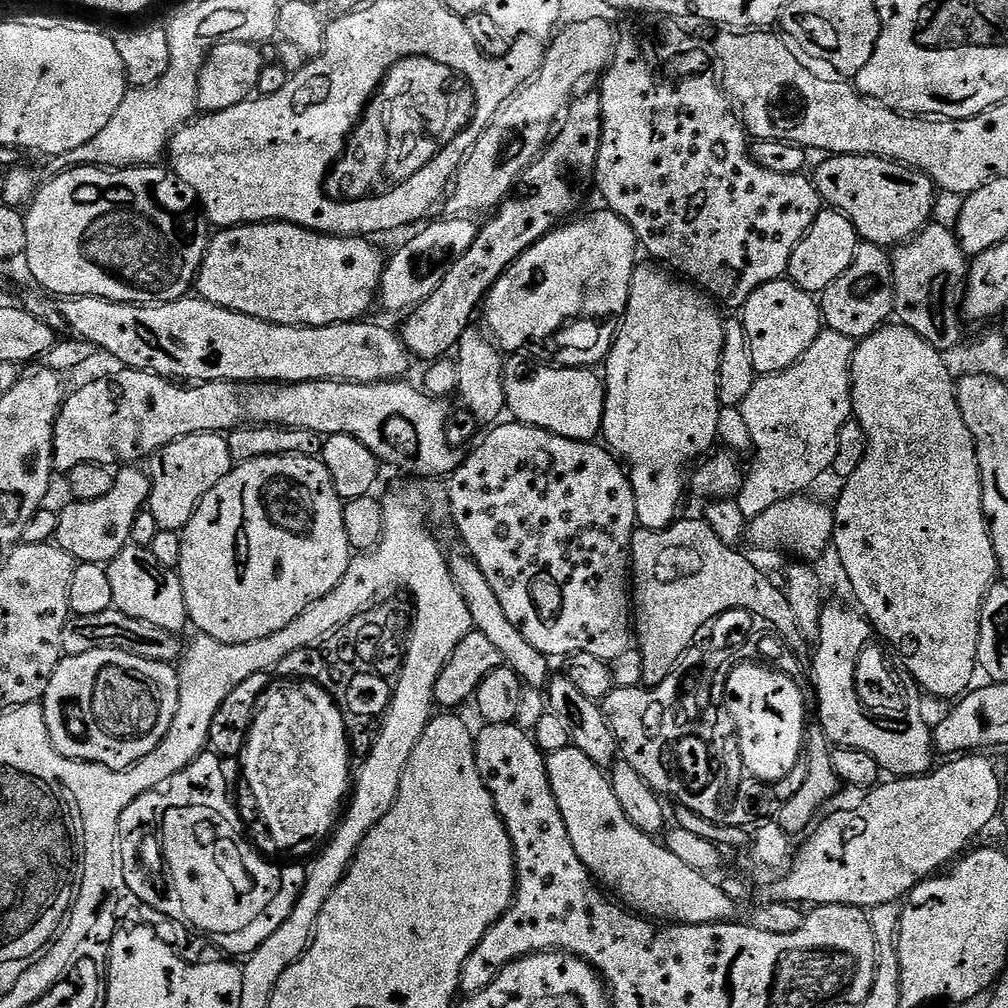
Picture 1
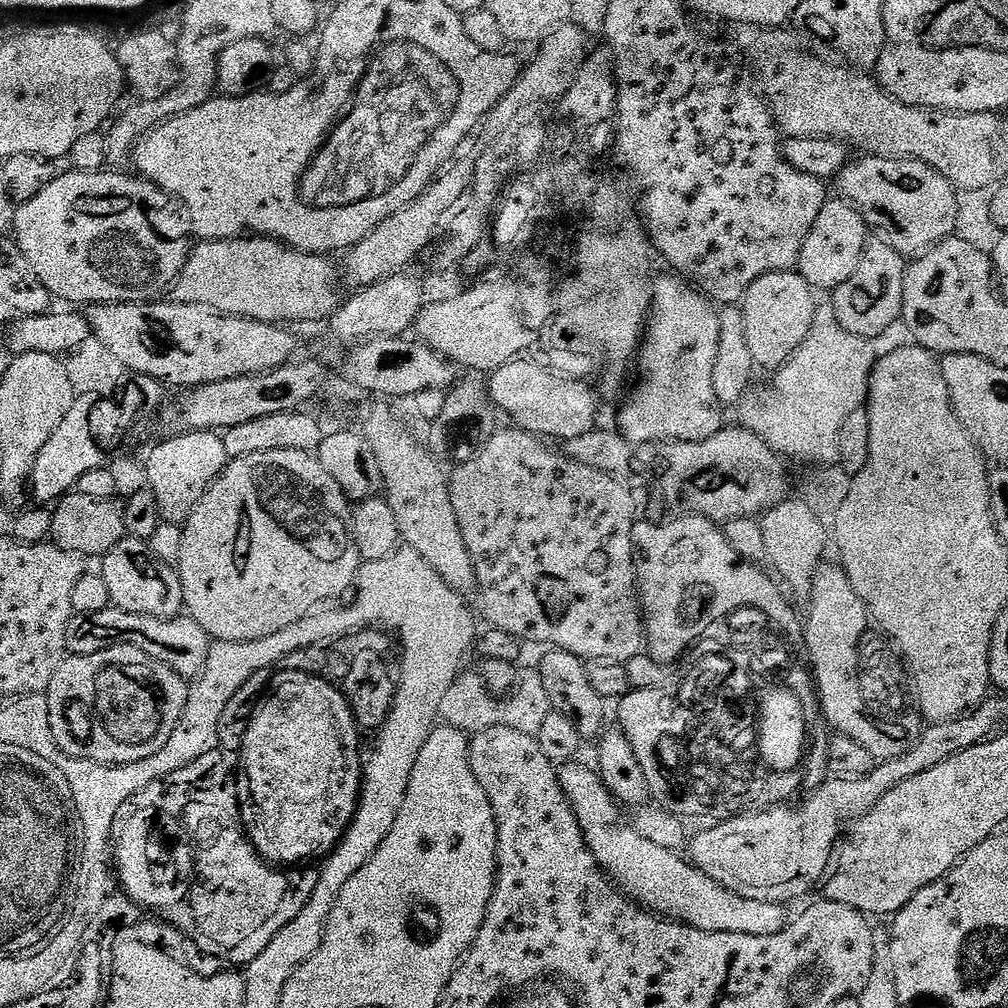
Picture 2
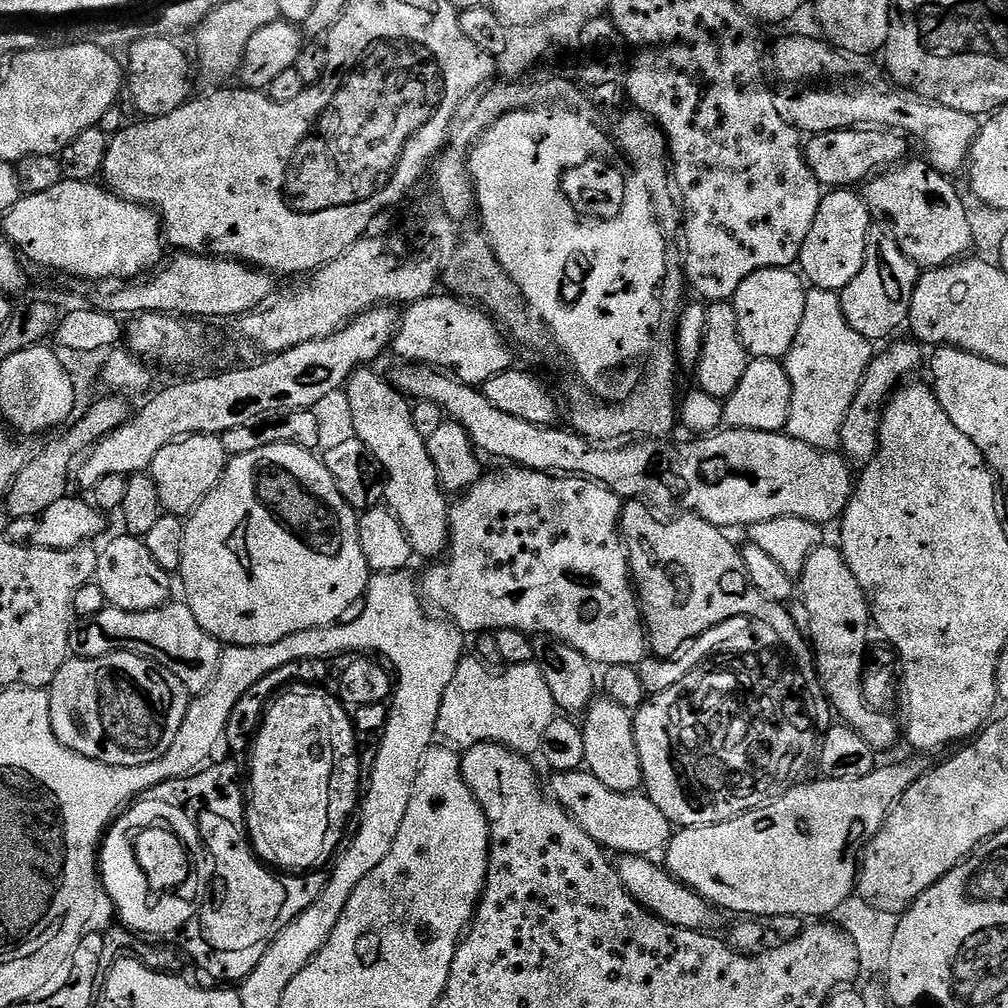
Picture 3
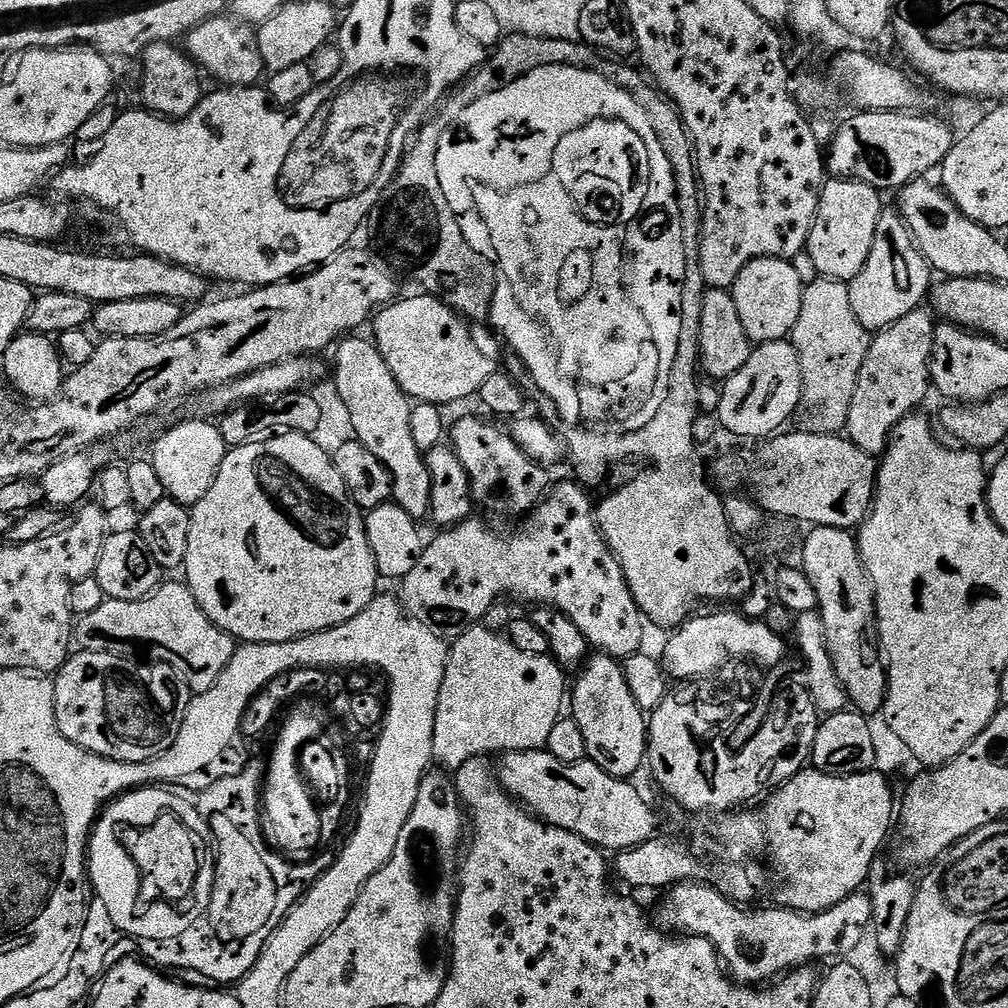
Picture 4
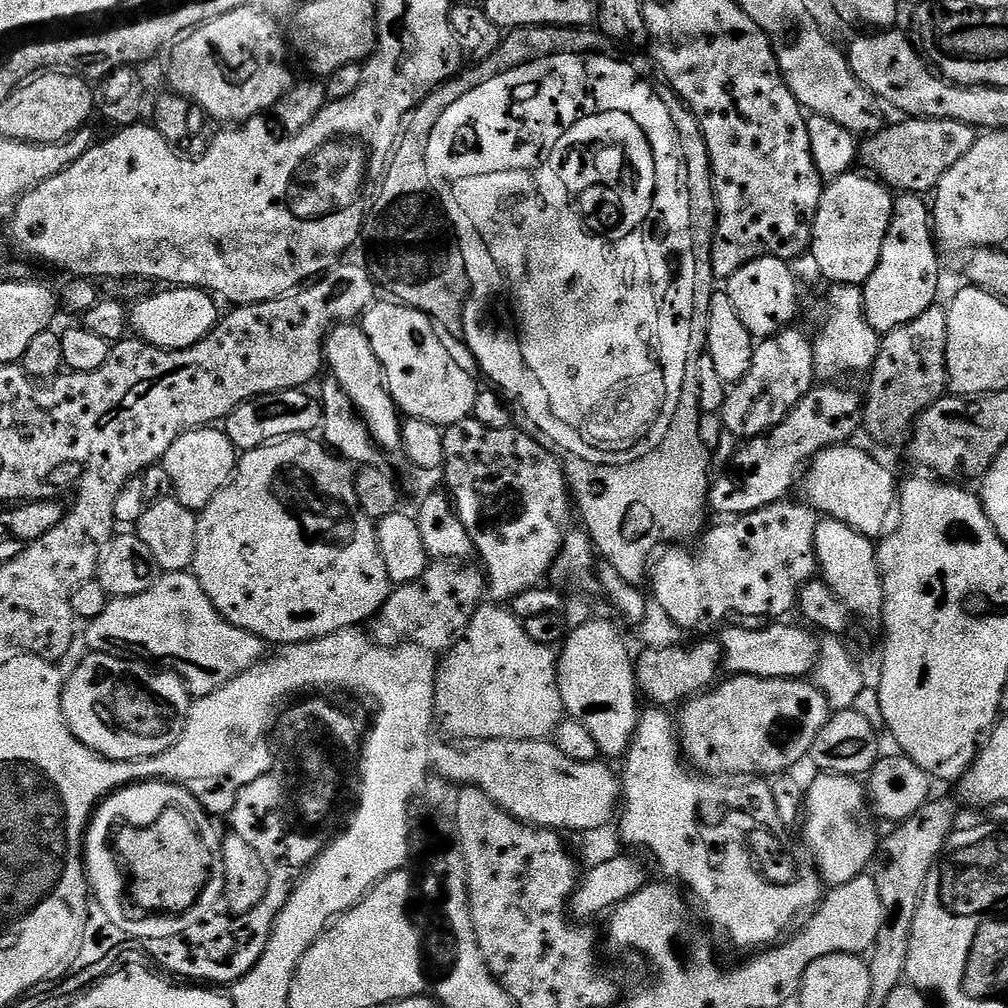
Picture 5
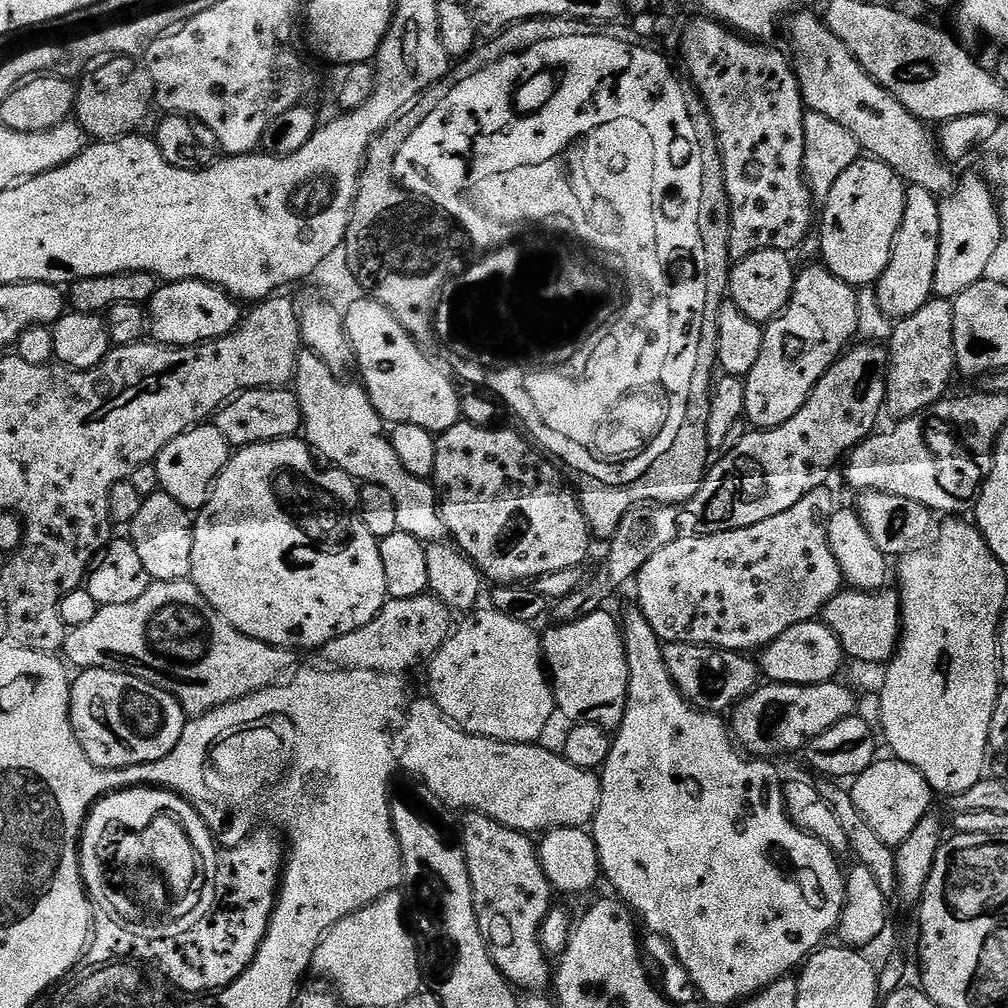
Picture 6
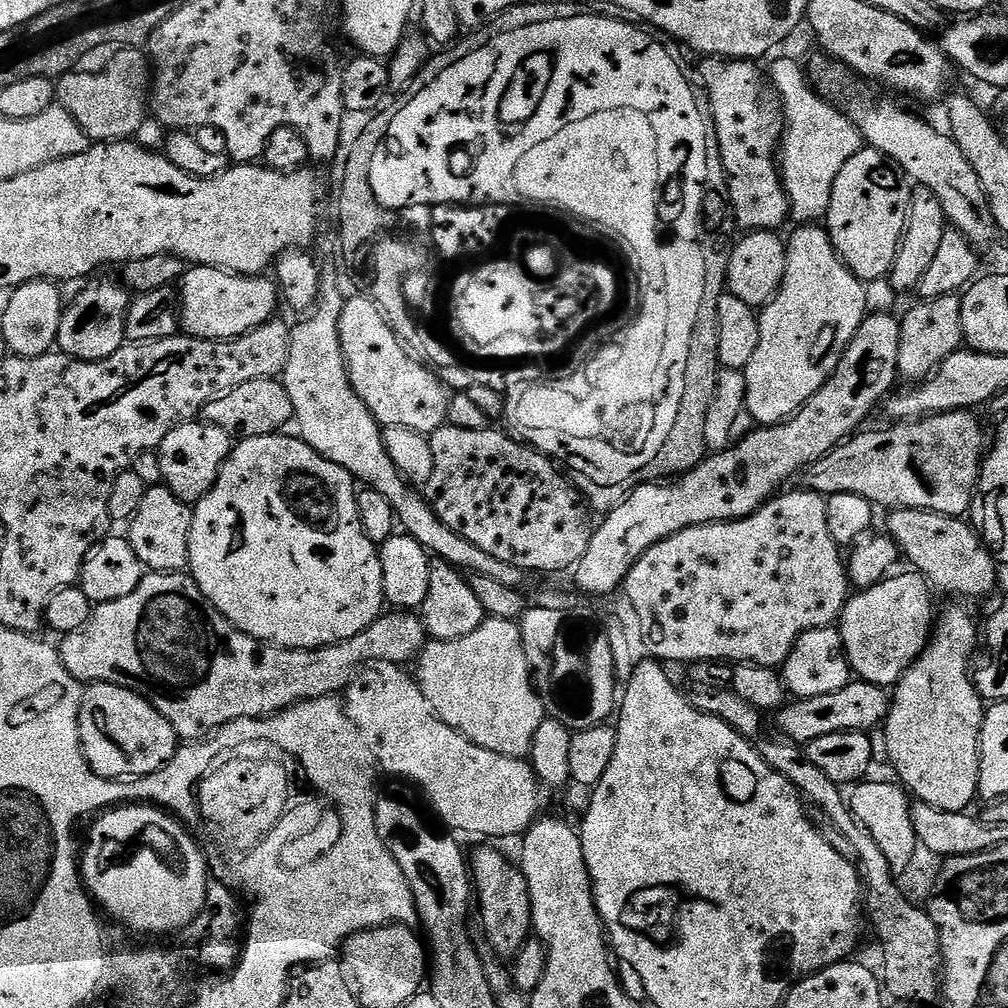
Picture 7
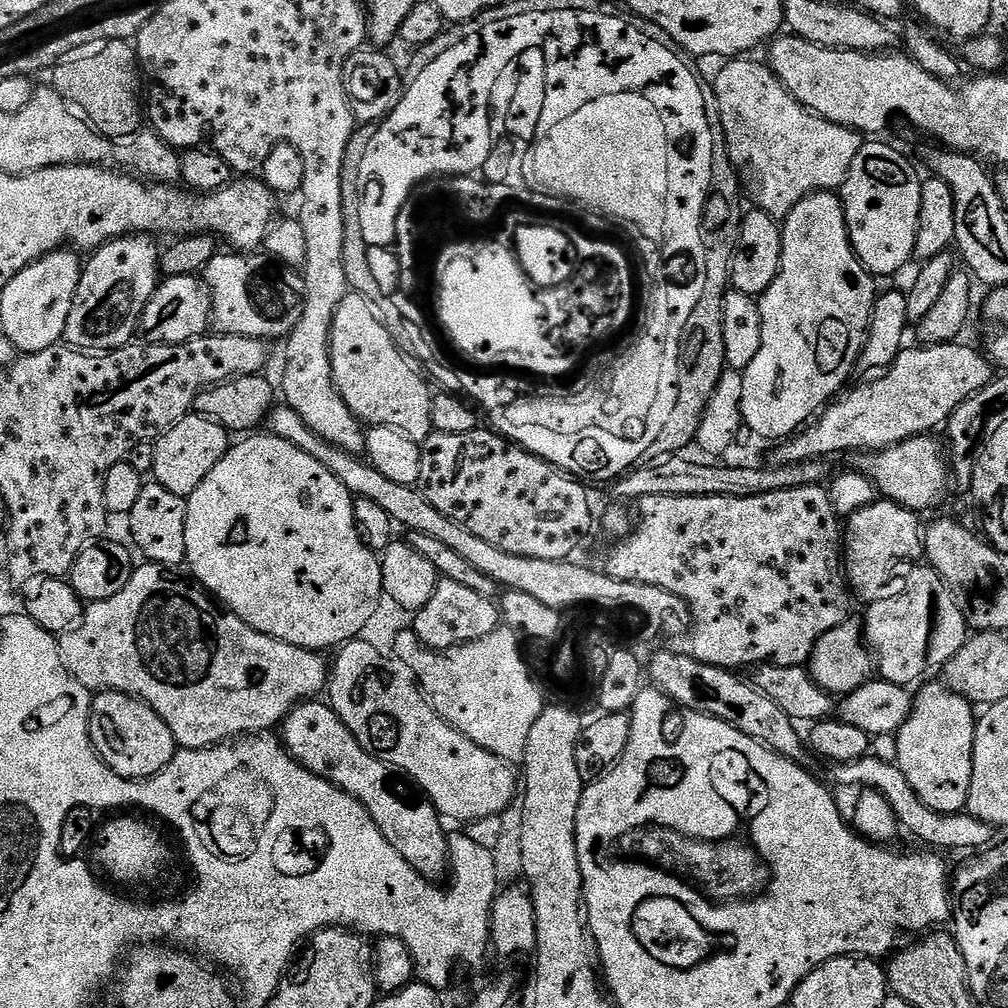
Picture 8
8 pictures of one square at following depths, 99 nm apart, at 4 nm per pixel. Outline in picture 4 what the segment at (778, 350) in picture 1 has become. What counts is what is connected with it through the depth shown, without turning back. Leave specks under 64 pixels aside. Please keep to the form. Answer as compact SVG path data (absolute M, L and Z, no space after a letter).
M758 258L747 264L732 284L730 291L734 306L738 306L738 318L742 318L742 327L746 329L753 345L769 344L791 337L794 322L798 322L798 314L802 310L802 294L806 283L796 266L791 260Z

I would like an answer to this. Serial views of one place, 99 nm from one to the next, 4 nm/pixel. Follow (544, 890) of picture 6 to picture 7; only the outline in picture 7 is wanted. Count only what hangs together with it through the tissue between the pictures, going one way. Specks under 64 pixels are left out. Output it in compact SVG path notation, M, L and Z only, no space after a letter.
M484 842L481 844L484 844L481 848L476 848L470 852L470 875L474 881L474 896L478 901L478 908L480 904L480 920L484 923L483 939L492 947L497 957L515 958L520 952L520 947L530 939L530 933L533 931L532 902L528 893L528 883L523 872L513 861L511 864L498 849L491 848L488 845L491 843Z

